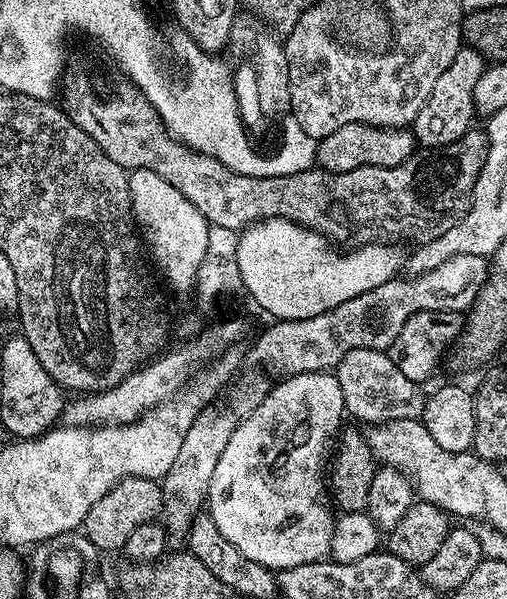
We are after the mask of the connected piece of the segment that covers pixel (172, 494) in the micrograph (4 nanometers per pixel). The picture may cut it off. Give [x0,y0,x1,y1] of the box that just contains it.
[161,376,271,541]

